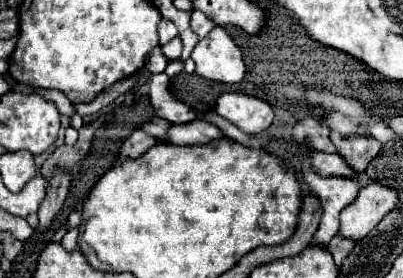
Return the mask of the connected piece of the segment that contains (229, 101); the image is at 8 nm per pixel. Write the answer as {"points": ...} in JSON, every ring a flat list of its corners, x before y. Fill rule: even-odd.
{"points":[[224,92,216,102,216,112,246,134,264,132,274,118,270,104,242,92]]}

